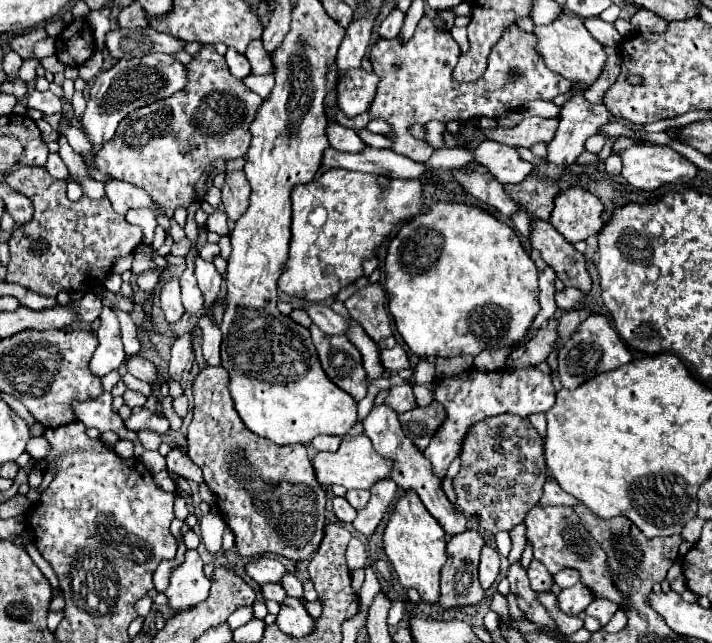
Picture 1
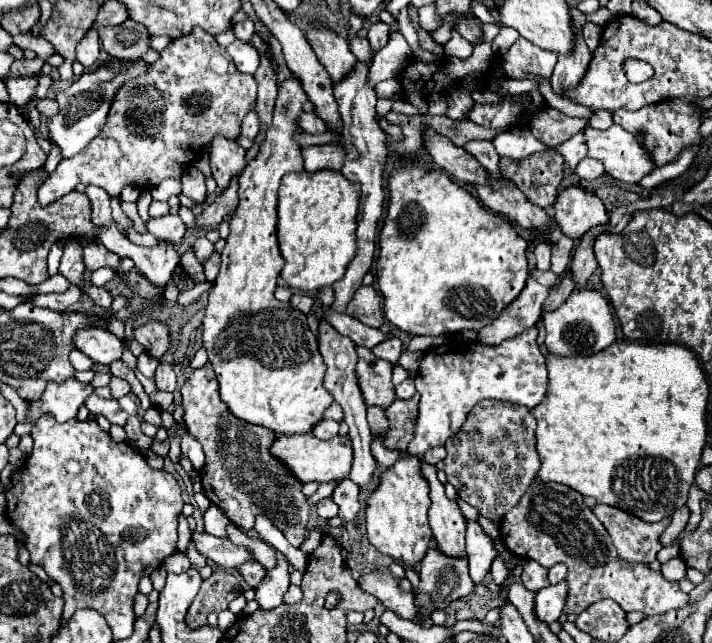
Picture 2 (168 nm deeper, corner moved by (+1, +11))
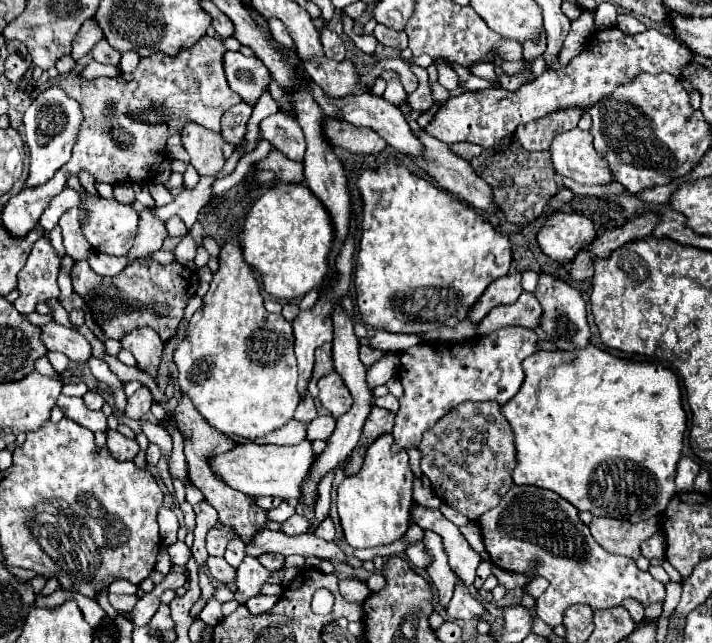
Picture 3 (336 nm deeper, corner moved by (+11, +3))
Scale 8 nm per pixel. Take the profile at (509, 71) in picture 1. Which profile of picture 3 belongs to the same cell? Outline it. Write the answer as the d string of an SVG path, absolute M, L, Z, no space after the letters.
M323 28L321 30L321 42L323 42L323 48L325 48L325 56L327 58L333 58L333 60L345 60L345 44L343 44L343 40L335 34L335 32L331 32L329 28Z

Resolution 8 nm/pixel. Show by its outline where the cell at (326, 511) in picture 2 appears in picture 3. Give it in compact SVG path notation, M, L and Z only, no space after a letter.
M295 514L291 516L289 520L283 522L281 526L281 532L289 534L289 536L295 536L295 534L303 534L303 532L309 532L313 528L313 520L301 516L301 514Z

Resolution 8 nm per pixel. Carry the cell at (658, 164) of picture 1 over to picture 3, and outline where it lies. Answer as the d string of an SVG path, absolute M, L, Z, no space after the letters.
M573 128L563 132L551 144L551 160L557 174L567 176L579 184L611 184L613 172L605 156L593 146L591 132Z

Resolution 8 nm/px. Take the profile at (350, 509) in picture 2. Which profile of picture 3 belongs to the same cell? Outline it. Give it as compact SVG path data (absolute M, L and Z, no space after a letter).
M327 516L327 518L317 526L315 534L321 536L321 538L325 538L325 540L333 540L333 538L335 538L335 524L333 524L333 518Z

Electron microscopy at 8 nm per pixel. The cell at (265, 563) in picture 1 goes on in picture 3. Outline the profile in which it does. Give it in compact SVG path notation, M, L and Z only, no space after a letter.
M185 542L171 544L169 546L169 554L171 554L171 560L173 560L175 566L185 566L193 558L193 552L191 552L191 548Z

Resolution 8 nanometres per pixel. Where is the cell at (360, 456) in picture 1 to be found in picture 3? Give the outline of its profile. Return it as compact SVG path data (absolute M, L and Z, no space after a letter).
M303 440L297 446L271 446L271 444L239 444L227 454L215 456L211 460L213 470L239 492L249 496L279 496L281 500L299 500L303 496L303 482L315 464L317 454L311 448L309 440Z

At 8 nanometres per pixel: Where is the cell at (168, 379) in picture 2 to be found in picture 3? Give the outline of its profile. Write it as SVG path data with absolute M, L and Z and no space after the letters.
M141 386L141 388L129 398L129 404L127 404L127 408L125 408L125 416L133 418L133 420L139 420L139 418L143 418L143 416L149 412L151 404L153 404L153 394L151 394L151 390L149 390L147 386Z

